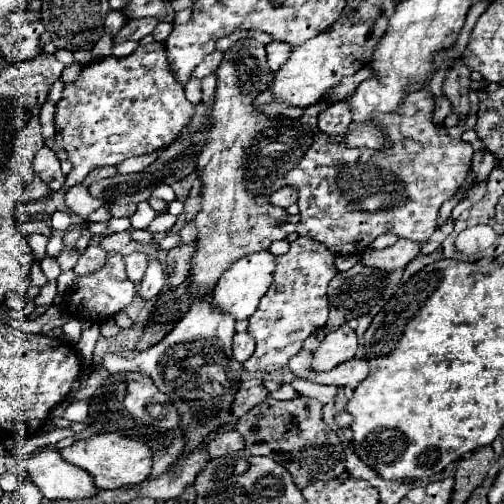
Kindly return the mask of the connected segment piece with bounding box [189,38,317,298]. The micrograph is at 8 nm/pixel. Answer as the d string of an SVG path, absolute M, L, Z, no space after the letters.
M243 38L235 42L233 48L225 52L223 64L217 70L217 80L215 104L211 110L213 126L209 128L209 140L199 154L197 166L199 180L203 182L203 206L195 216L199 238L189 274L193 298L209 294L219 276L239 258L267 250L271 242L287 236L279 226L283 208L273 206L269 196L287 186L283 174L299 164L317 134L309 124L285 116L265 116L255 108L255 96L271 88L265 46L257 40Z

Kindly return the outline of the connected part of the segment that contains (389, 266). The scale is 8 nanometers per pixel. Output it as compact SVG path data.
M397 240L391 248L385 250L373 250L367 248L361 254L361 262L379 270L397 270L397 268L405 268L421 250L419 242L411 242L411 240Z

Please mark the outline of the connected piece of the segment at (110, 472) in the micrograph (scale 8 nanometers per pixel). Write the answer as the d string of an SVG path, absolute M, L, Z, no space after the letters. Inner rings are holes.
M97 434L87 440L77 440L71 446L63 448L61 456L67 462L87 470L93 476L97 488L121 488L121 486L141 484L151 474L151 464L153 464L153 454L149 446L119 434Z

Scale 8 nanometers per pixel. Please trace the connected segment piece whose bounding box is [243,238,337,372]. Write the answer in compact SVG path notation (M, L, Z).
M297 238L291 242L289 254L277 258L275 282L269 294L263 296L257 312L249 318L249 334L257 340L257 348L243 364L247 372L273 372L287 366L289 358L303 348L305 338L325 326L329 314L327 286L337 274L333 260L335 254L313 238Z

